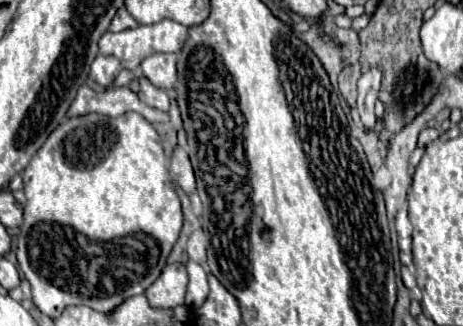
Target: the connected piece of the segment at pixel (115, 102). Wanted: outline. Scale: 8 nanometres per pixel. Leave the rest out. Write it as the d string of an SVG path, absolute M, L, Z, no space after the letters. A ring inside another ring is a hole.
M87 85L79 87L79 93L69 107L69 117L79 117L79 115L87 115L87 113L101 113L101 115L117 117L127 111L137 111L151 123L165 123L169 119L167 113L141 103L137 93L133 93L129 87L93 91Z

